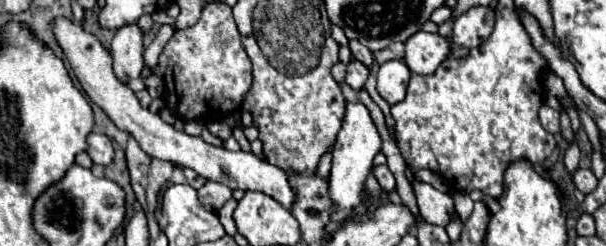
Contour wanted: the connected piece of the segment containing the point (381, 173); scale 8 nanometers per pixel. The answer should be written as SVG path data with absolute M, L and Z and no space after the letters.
M374 166L374 168L372 168L372 174L376 176L378 184L380 184L386 192L390 192L390 190L394 190L394 188L396 188L394 174L390 172L390 168L388 168L388 166Z

